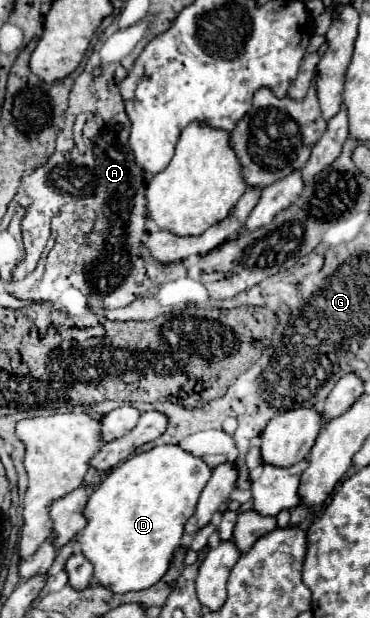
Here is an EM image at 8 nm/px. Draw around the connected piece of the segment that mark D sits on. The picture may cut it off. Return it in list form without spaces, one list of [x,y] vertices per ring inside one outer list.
[[[156,445],[150,451],[132,455],[124,463],[116,465],[90,495],[84,509],[88,525],[78,535],[82,553],[92,561],[94,577],[100,581],[100,585],[112,589],[114,593],[142,591],[156,585],[170,569],[184,535],[184,525],[194,515],[198,497],[210,477],[212,469],[200,457],[194,457],[180,445]]]

